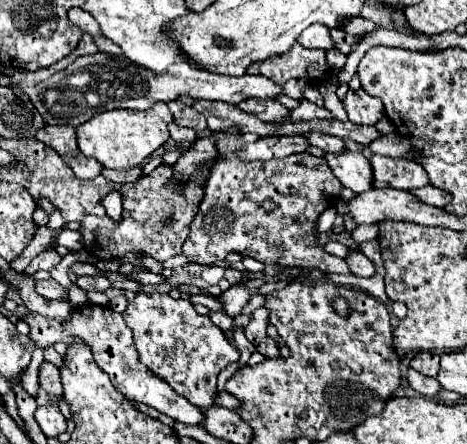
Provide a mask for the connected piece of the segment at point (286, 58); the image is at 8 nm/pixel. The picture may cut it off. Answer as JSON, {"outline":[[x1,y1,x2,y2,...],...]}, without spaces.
{"outline":[[295,43,289,53,281,57,269,57,269,61,261,61,247,69,251,75,265,75,271,81,283,85,289,79,303,79,307,83,323,81,329,73,325,51,305,49,301,43]]}

